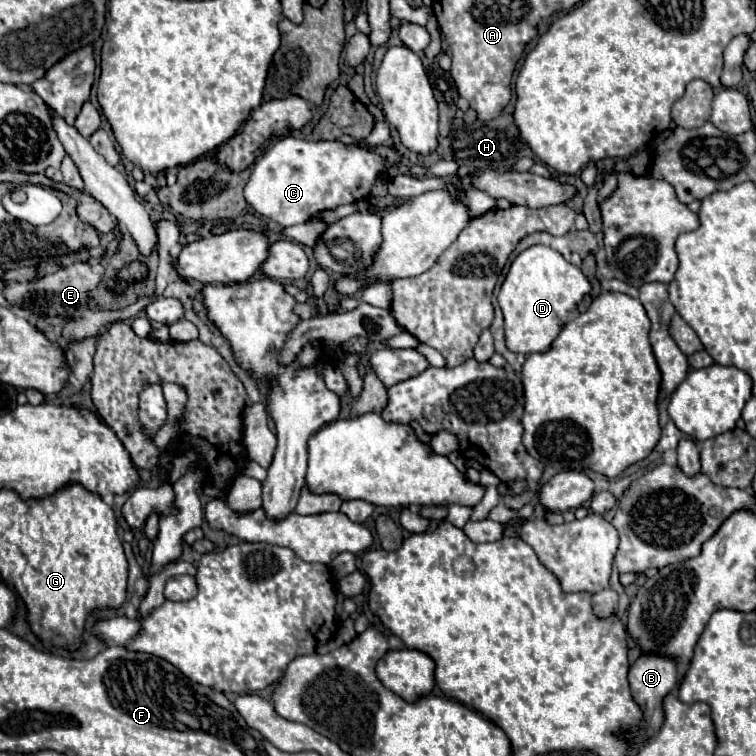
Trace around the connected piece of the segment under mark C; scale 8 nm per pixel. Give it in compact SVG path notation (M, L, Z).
M284 138L274 144L260 162L254 164L252 176L244 188L244 198L248 204L262 216L278 222L280 226L294 226L302 224L312 216L312 212L320 212L320 208L338 208L340 204L354 204L366 200L370 190L374 188L378 178L386 178L388 166L386 160L368 150L368 148L354 148L354 150L338 150L338 142L306 142L296 138Z

